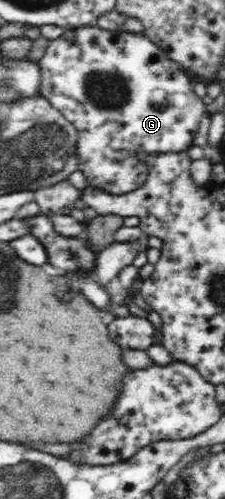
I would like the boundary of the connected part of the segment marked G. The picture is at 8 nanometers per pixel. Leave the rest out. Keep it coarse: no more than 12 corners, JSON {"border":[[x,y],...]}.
{"border":[[66,28],[40,94],[110,195],[187,151],[205,104],[143,33]]}

